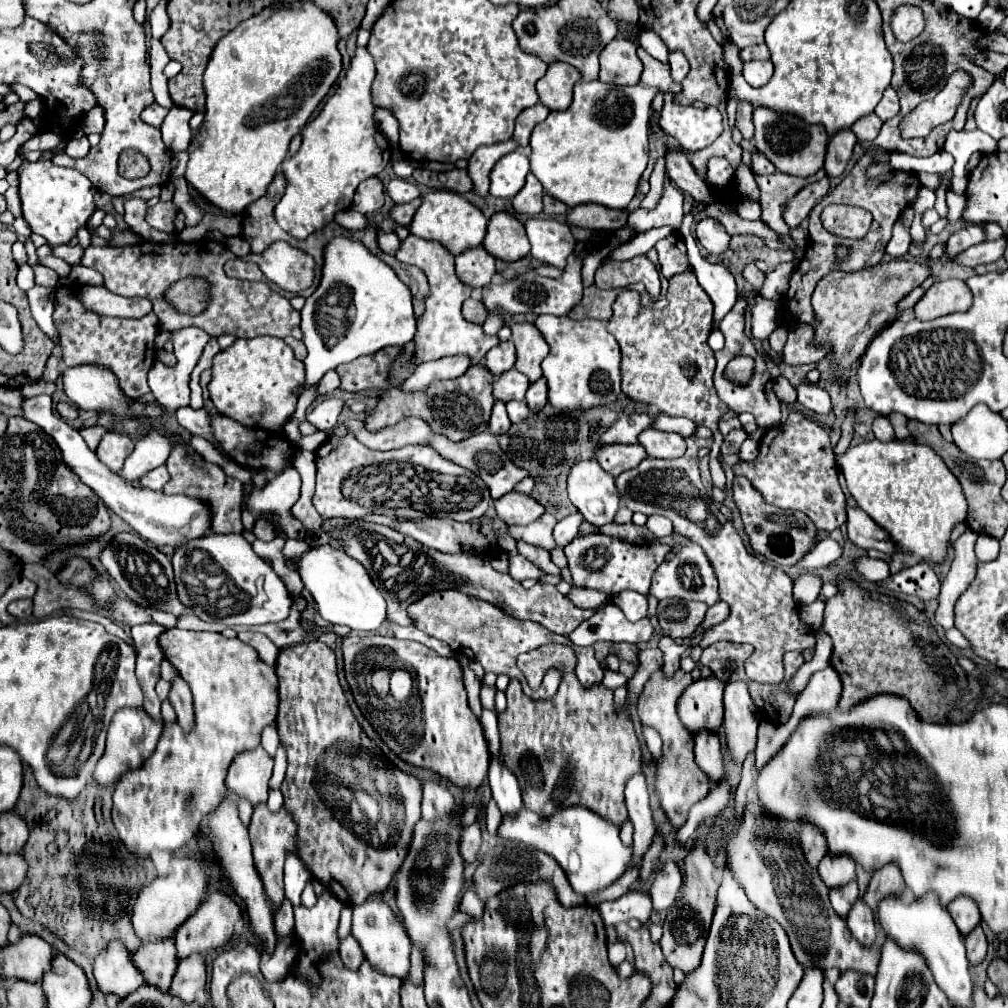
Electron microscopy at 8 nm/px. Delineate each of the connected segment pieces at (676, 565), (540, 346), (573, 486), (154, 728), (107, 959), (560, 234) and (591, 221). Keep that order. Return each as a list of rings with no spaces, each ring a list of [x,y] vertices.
[[[673,534],[673,538],[681,540],[685,546],[675,548],[675,552],[671,556],[667,556],[667,560],[655,570],[649,594],[655,596],[657,600],[683,598],[683,600],[699,600],[699,602],[705,602],[707,606],[717,604],[719,602],[719,592],[717,592],[715,572],[713,572],[709,560],[707,560],[707,556],[703,554],[703,550],[697,544],[693,544],[691,540],[687,540],[685,536]]]
[[[529,322],[511,324],[511,340],[517,348],[515,368],[523,372],[531,382],[541,378],[541,362],[547,356],[547,342],[541,332]]]
[[[595,458],[581,460],[571,466],[567,492],[573,506],[595,526],[613,522],[619,510],[619,492],[615,482],[607,472],[603,472],[603,468],[599,468]]]
[[[123,708],[123,710],[119,710],[113,716],[111,726],[109,726],[109,732],[107,732],[107,748],[105,748],[105,754],[97,762],[97,768],[95,768],[95,772],[93,772],[91,778],[101,788],[105,788],[105,786],[113,786],[127,770],[141,768],[141,764],[155,750],[161,732],[163,732],[163,724],[155,724],[147,716],[147,712],[143,712],[143,708]]]
[[[117,940],[95,958],[93,976],[103,994],[115,994],[121,1000],[143,984],[143,978],[135,972],[135,964],[131,964],[131,954]]]
[[[533,216],[525,222],[525,230],[533,258],[539,258],[555,268],[565,268],[565,260],[575,248],[575,238],[565,222]]]
[[[601,204],[575,206],[567,214],[567,222],[589,230],[619,230],[627,224],[627,210],[613,210]]]

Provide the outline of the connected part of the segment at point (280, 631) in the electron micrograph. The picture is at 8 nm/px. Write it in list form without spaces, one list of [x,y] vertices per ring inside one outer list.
[[[299,596],[293,602],[287,620],[277,622],[277,624],[269,624],[269,626],[255,626],[255,630],[265,634],[279,650],[287,648],[287,646],[295,646],[295,644],[303,642],[307,636],[307,630],[303,626],[303,618],[301,618],[305,608],[307,608],[307,602],[303,596]]]

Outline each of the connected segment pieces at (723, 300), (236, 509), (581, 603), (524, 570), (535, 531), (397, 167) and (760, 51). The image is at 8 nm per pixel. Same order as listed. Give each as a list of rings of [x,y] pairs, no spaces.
[[[693,202],[691,212],[685,214],[683,224],[681,224],[681,238],[687,246],[687,256],[691,260],[693,272],[701,284],[701,288],[709,294],[711,302],[715,304],[715,314],[713,314],[713,324],[717,326],[721,322],[721,318],[729,312],[729,308],[735,304],[737,300],[737,284],[733,274],[723,266],[723,264],[711,264],[707,262],[699,248],[695,238],[691,236],[691,226],[695,224],[695,214],[703,212],[707,208],[707,204],[703,202]]]
[[[175,446],[165,462],[167,472],[169,472],[169,482],[163,486],[165,492],[171,494],[187,494],[187,496],[195,496],[199,500],[207,500],[207,504],[211,506],[211,510],[215,512],[213,520],[211,520],[211,528],[209,532],[215,534],[231,534],[231,532],[243,532],[243,524],[241,524],[241,482],[237,478],[231,478],[223,472],[223,468],[219,464],[211,464],[207,460],[203,460],[193,448],[189,446]]]
[[[571,588],[567,598],[577,606],[577,608],[593,608],[603,602],[609,602],[609,596],[603,596],[603,592],[591,592],[591,588]]]
[[[513,556],[513,558],[509,558],[509,576],[513,578],[513,580],[517,580],[517,582],[521,582],[521,580],[525,580],[525,578],[533,578],[533,580],[537,580],[537,578],[541,578],[541,570],[535,566],[535,564],[531,564],[527,558],[523,558],[523,556]]]
[[[543,514],[533,524],[527,524],[527,526],[509,526],[509,534],[515,540],[525,540],[527,544],[553,550],[557,546],[555,540],[553,540],[553,526],[555,524],[557,524],[557,520],[551,514]]]
[[[397,160],[397,162],[393,162],[393,172],[395,172],[399,178],[409,178],[411,172],[413,172],[411,160]]]
[[[757,44],[757,46],[747,46],[741,50],[743,62],[749,60],[769,60],[769,48],[765,44]]]

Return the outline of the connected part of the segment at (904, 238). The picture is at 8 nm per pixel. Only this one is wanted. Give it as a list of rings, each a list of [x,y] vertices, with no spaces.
[[[903,216],[897,220],[897,224],[893,226],[893,236],[887,244],[887,254],[893,256],[893,258],[901,258],[909,252],[911,248],[911,234],[909,234],[909,228],[905,228],[903,224]]]

